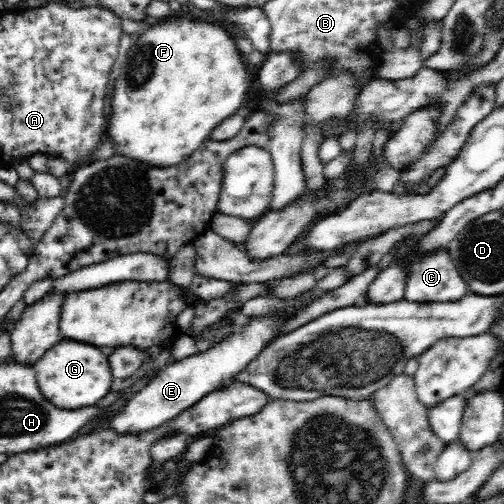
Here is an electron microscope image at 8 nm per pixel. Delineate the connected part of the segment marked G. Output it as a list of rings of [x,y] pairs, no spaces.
[[[63,338],[58,344],[48,349],[34,364],[38,386],[44,397],[62,410],[78,410],[86,406],[95,406],[112,388],[113,374],[108,356],[102,354],[100,347],[85,342],[76,342]]]

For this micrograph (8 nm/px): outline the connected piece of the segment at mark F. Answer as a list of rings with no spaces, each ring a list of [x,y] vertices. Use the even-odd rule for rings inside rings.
[[[169,16],[159,21],[154,20],[142,34],[139,34],[132,40],[132,45],[128,49],[128,52],[126,52],[126,57],[127,60],[123,64],[123,69],[118,78],[115,79],[111,92],[110,108],[108,108],[107,140],[114,141],[116,154],[124,154],[130,158],[159,167],[176,164],[184,160],[187,156],[190,156],[190,154],[207,139],[206,136],[209,136],[210,131],[214,130],[215,126],[218,126],[224,118],[232,116],[242,108],[242,104],[244,104],[244,100],[246,100],[246,92],[250,90],[250,82],[253,81],[246,67],[247,58],[244,57],[238,49],[238,44],[236,43],[233,32],[228,31],[228,28],[222,28],[218,23],[210,23],[210,21],[202,19]]]

